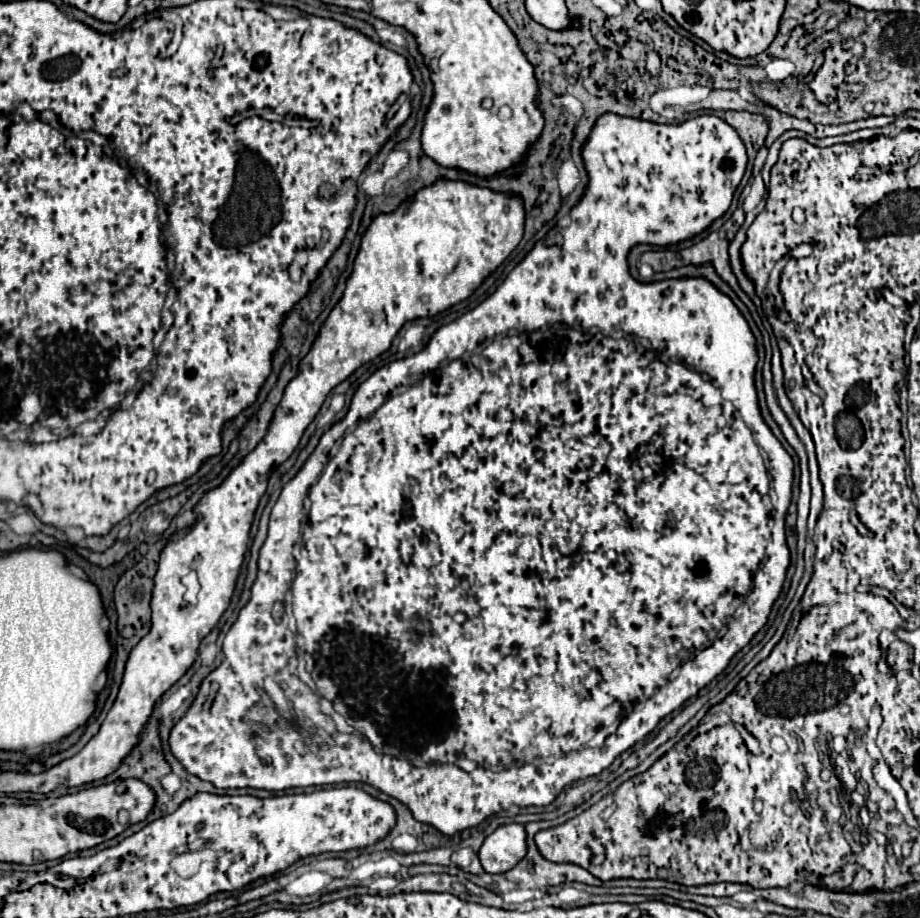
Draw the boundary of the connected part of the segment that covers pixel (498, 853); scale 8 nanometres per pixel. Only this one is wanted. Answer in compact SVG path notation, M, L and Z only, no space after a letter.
M522 824L498 826L482 844L478 858L488 874L500 874L526 856L526 832Z

